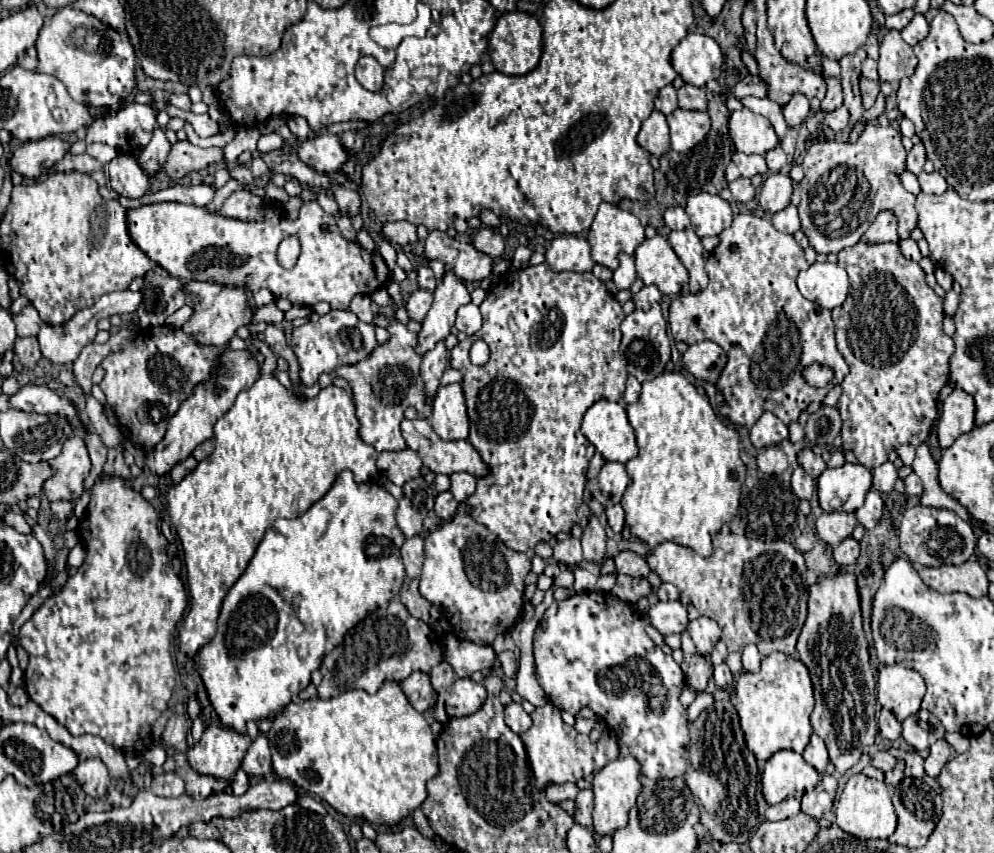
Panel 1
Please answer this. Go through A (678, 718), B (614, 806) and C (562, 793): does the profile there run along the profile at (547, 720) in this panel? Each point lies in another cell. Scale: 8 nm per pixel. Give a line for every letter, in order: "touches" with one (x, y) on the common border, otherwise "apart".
A: touches (615, 740)
B: touches (605, 765)
C: touches (560, 783)

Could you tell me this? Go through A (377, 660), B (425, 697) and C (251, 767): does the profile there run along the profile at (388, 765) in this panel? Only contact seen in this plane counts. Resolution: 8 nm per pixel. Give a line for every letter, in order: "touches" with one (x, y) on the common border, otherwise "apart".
A: touches (359, 689)
B: touches (408, 700)
C: touches (270, 753)

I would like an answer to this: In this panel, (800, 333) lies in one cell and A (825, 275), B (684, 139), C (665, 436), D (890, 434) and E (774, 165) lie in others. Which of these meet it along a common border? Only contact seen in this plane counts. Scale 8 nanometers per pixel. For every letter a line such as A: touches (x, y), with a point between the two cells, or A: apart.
A: touches (806, 297)
B: apart
C: touches (723, 419)
D: touches (838, 348)
E: apart

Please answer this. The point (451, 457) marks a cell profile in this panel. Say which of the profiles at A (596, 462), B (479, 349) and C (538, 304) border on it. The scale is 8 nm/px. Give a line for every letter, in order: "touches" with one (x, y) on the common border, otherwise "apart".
A: apart
B: apart
C: touches (480, 457)

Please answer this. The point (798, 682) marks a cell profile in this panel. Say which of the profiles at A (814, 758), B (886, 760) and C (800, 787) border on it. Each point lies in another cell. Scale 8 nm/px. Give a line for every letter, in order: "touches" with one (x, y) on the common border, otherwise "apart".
A: touches (807, 743)
B: apart
C: touches (778, 751)

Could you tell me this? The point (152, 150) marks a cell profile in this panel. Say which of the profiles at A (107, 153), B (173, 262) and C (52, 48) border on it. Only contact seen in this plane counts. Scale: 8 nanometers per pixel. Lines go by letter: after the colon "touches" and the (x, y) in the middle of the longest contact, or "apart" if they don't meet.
A: apart
B: apart
C: apart

